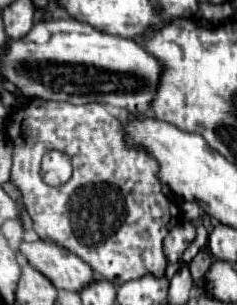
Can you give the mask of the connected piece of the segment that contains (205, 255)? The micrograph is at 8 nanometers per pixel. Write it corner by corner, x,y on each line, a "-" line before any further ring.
200,249
198,255
190,261
190,273
192,273
192,279
194,279
196,285
204,283
204,273
208,271
210,263
212,263
212,255
204,249

